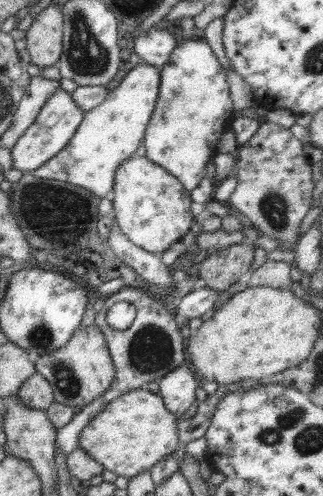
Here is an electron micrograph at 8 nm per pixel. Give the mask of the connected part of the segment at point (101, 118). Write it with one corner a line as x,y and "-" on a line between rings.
147,62
130,69
122,82
115,89
109,90
109,97
101,105
87,111
69,145
46,161
45,165
34,169
33,175
85,187
101,199
110,196
115,185
115,171
123,161
136,156
135,151
145,137
159,97
160,81
159,70

